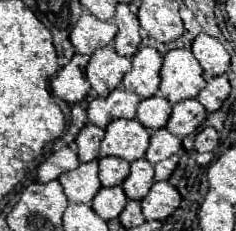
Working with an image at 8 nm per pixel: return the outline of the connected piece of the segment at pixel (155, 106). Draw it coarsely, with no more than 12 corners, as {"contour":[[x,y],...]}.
{"contour":[[152,94],[140,100],[136,118],[144,126],[164,124],[170,100]]}

